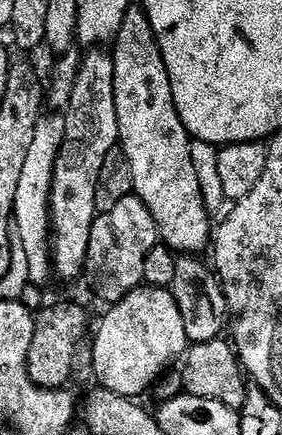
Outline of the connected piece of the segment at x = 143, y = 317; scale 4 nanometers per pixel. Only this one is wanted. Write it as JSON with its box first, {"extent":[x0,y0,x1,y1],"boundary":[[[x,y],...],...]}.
{"extent":[91,285,190,399],"boundary":[[[147,285],[141,286],[139,289],[134,290],[130,292],[126,298],[124,298],[122,301],[118,301],[117,303],[111,304],[107,308],[108,311],[104,315],[104,320],[100,323],[100,328],[95,328],[94,331],[94,338],[91,340],[92,343],[92,371],[94,374],[96,374],[96,379],[101,388],[103,390],[109,391],[110,393],[118,393],[122,397],[126,397],[127,399],[136,399],[137,397],[140,397],[140,394],[143,393],[144,390],[147,389],[148,386],[151,388],[153,384],[159,380],[160,376],[165,374],[173,366],[172,363],[181,358],[187,352],[190,344],[188,341],[188,338],[186,337],[186,325],[182,325],[182,313],[178,313],[178,305],[174,301],[174,297],[172,296],[171,290],[168,289],[161,289],[159,287],[149,287]]]}

